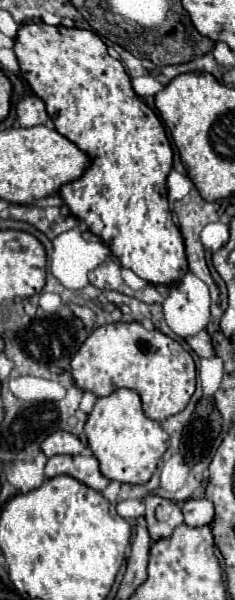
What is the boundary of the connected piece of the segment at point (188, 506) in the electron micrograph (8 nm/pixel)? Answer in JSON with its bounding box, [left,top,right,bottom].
[182,498,214,528]

